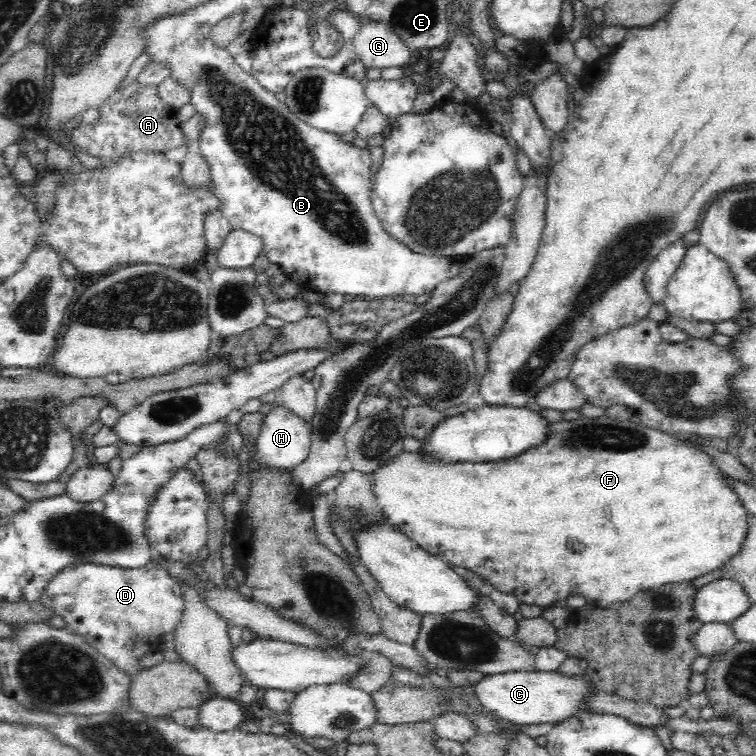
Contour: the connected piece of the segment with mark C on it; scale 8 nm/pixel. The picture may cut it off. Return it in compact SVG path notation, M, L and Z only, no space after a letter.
M518 671L483 675L482 680L478 680L472 687L473 696L492 716L522 726L561 723L569 719L582 711L581 705L586 692L595 689L585 676L560 675L557 671Z

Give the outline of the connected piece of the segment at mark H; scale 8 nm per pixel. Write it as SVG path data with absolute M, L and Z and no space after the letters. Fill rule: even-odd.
M280 401L278 407L264 416L265 420L262 422L259 436L254 442L257 462L263 468L283 468L291 472L309 456L311 448L309 425L304 419L284 407Z

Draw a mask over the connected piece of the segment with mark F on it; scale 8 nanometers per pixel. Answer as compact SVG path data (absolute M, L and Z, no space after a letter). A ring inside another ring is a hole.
M604 415L600 418L579 417L570 422L562 420L550 424L546 436L547 440L538 447L529 449L522 455L497 461L432 463L419 452L400 454L374 471L372 491L390 525L397 526L418 548L440 556L454 570L464 568L474 572L486 581L489 591L490 588L496 588L504 594L514 595L520 604L539 606L543 611L552 607L554 602L574 594L582 594L586 596L586 600L615 603L630 600L638 592L648 591L648 588L689 582L719 569L740 550L746 531L749 530L749 513L742 507L738 495L726 485L726 481L722 479L723 472L714 465L714 461L701 450L691 448L677 435L630 421L620 422ZM576 542L582 544L580 550L576 550Z

